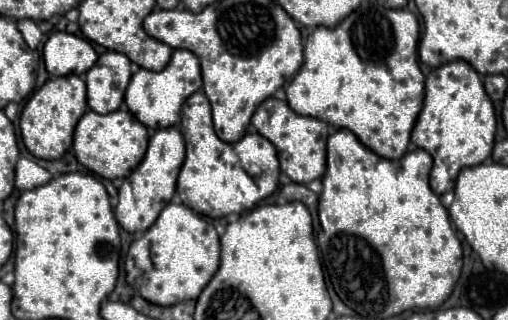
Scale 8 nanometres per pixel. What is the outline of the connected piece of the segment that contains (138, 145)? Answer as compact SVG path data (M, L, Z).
M87 111L75 127L73 149L77 161L95 175L105 179L129 177L147 151L147 127L141 125L129 111L113 111L107 115Z

